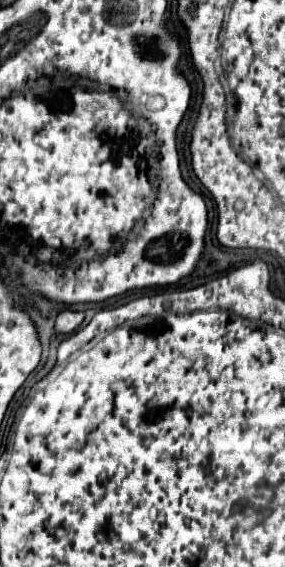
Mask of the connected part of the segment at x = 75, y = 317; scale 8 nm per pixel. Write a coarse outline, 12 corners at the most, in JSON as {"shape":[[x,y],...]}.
{"shape":[[66,309],[56,317],[58,333],[72,333],[84,313]]}

